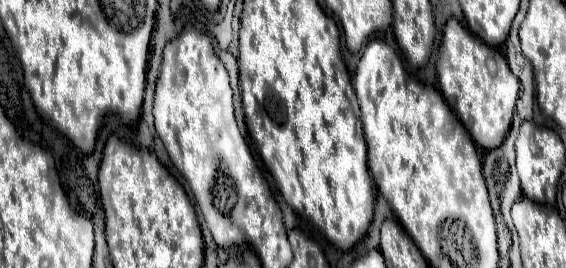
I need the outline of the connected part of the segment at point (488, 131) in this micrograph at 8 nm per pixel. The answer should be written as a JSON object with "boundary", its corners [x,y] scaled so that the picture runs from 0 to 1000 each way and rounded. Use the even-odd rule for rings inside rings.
{"boundary":[[[793,67],[776,179],[772,276],[786,381],[811,433],[839,537],[857,560],[878,552],[899,493],[917,358],[917,299],[899,269],[892,216],[843,149],[807,67]]]}

